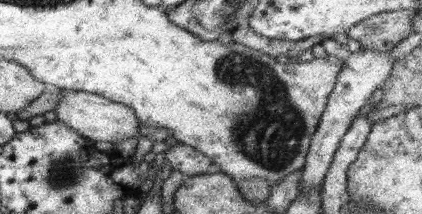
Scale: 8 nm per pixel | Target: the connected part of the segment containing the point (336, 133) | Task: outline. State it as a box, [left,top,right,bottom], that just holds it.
[299,48,395,192]

